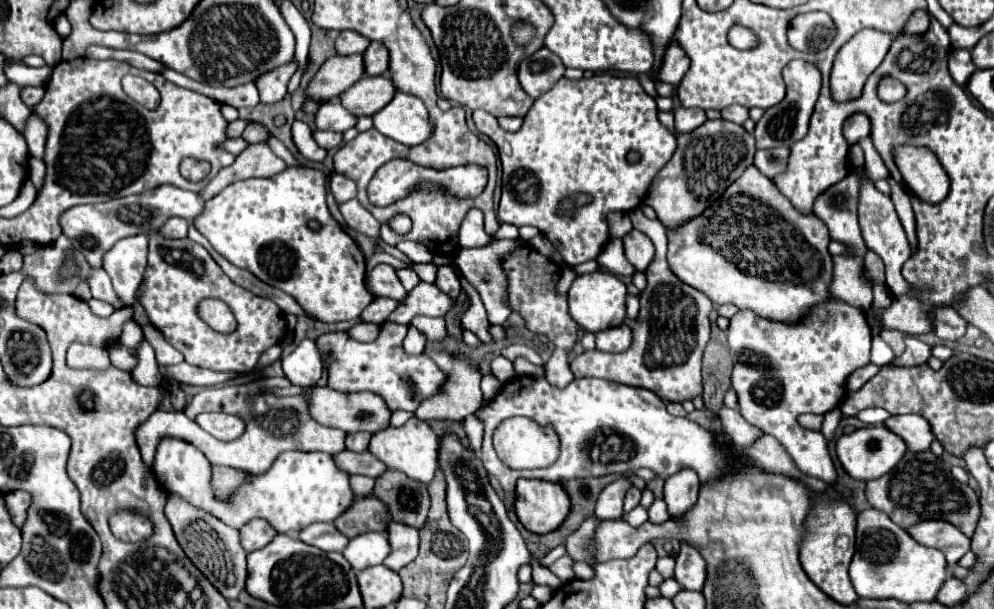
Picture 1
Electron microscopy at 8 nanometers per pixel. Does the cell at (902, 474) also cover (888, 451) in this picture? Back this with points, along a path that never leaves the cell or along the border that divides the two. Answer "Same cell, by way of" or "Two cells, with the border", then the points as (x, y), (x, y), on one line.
Two cells, with the border (867, 482), (879, 479), (885, 473), (891, 472), (891, 469), (897, 466), (897, 463), (901, 461), (908, 450)

